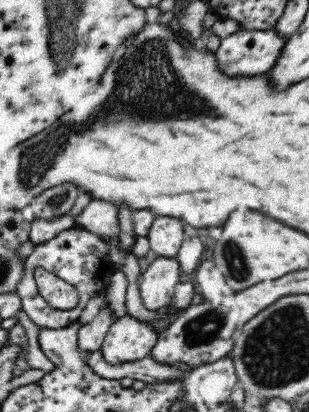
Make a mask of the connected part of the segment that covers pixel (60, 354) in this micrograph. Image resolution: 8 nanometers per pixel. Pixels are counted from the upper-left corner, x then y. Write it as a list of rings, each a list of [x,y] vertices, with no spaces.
[[[78,322],[64,328],[49,329],[38,325],[37,341],[41,351],[49,361],[53,361],[61,372],[85,373],[89,367],[79,351],[77,333]]]

